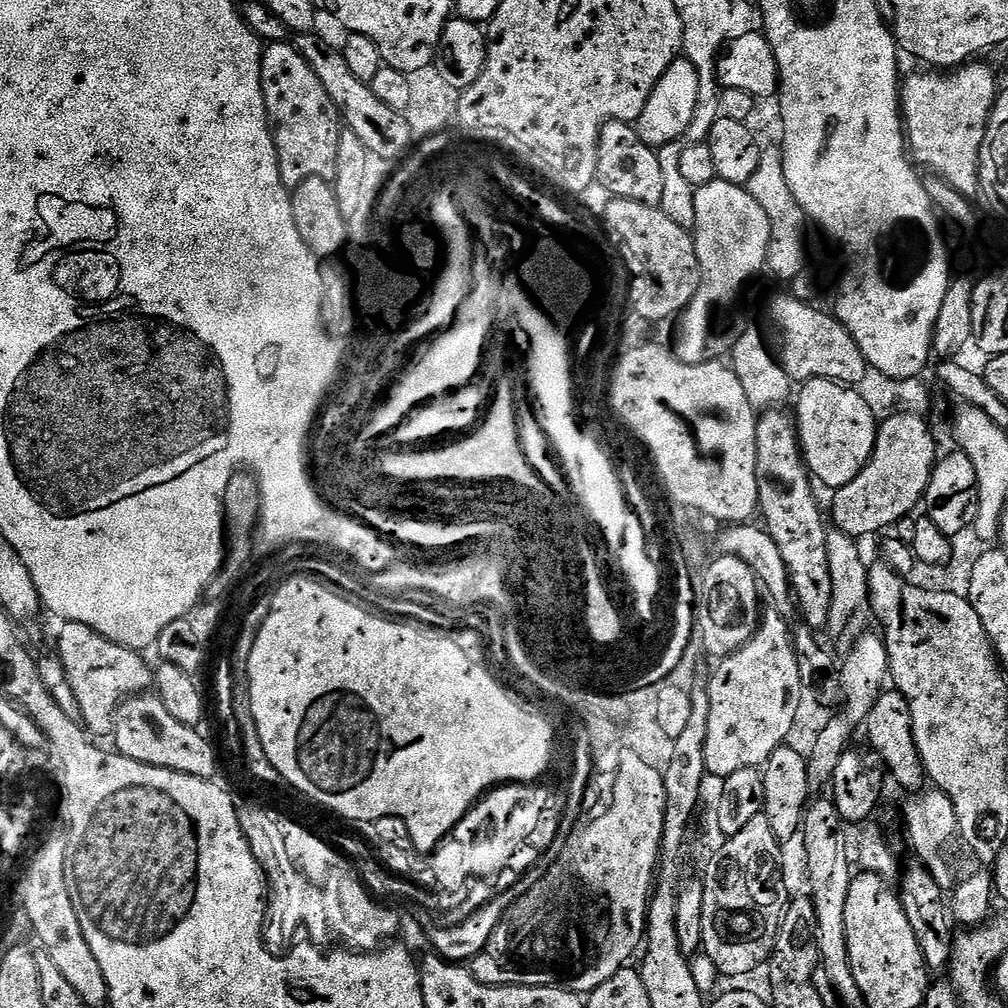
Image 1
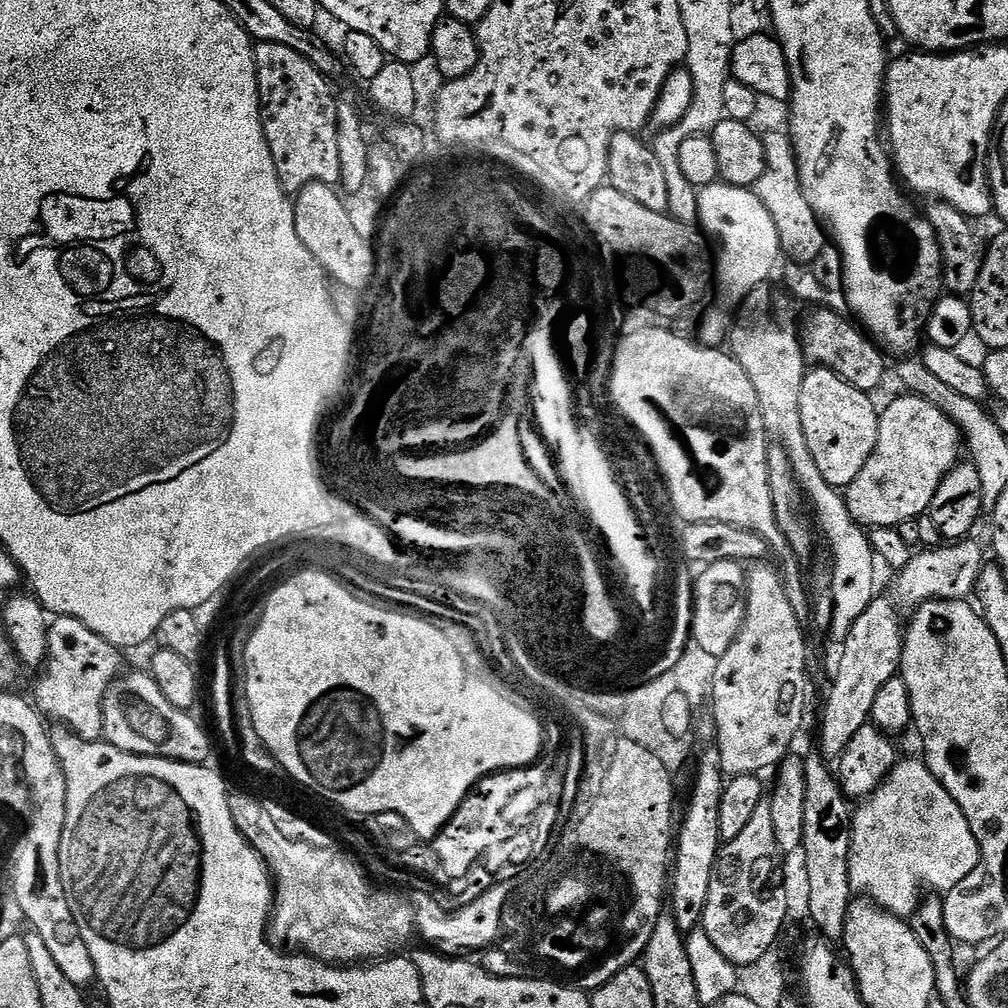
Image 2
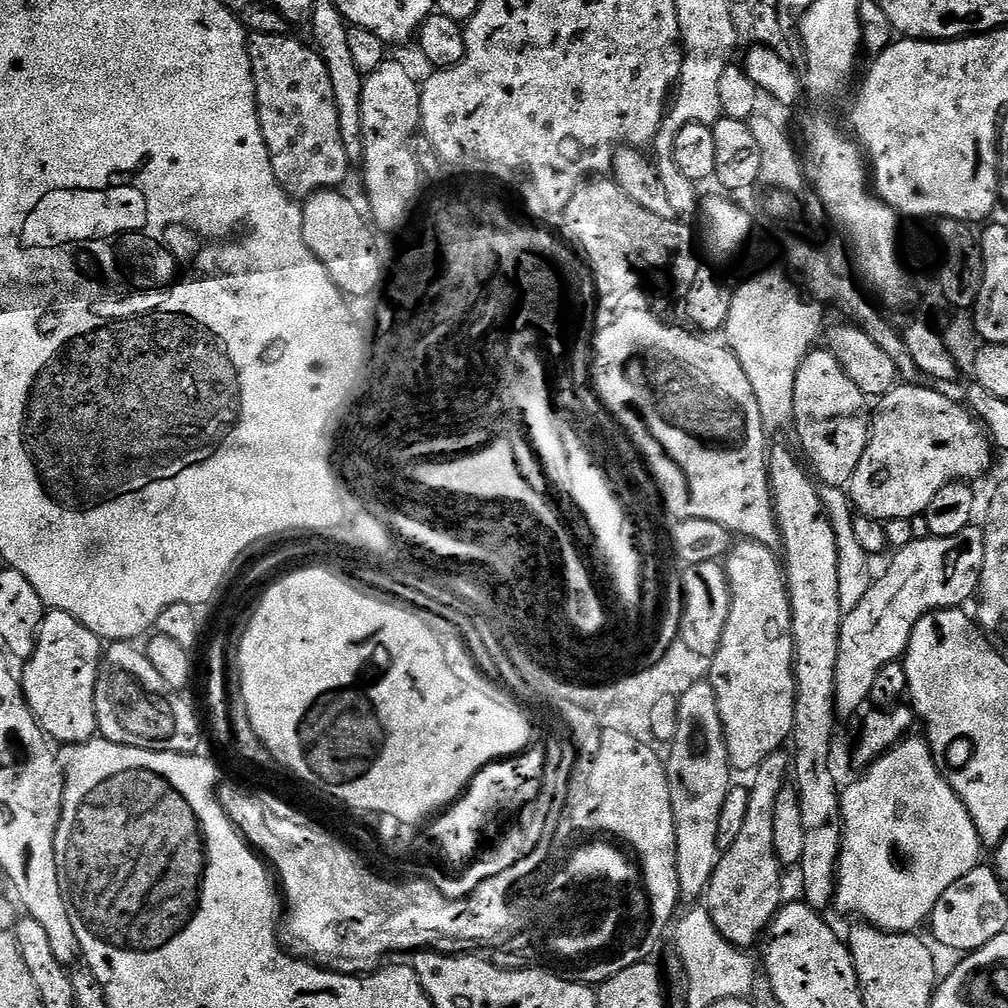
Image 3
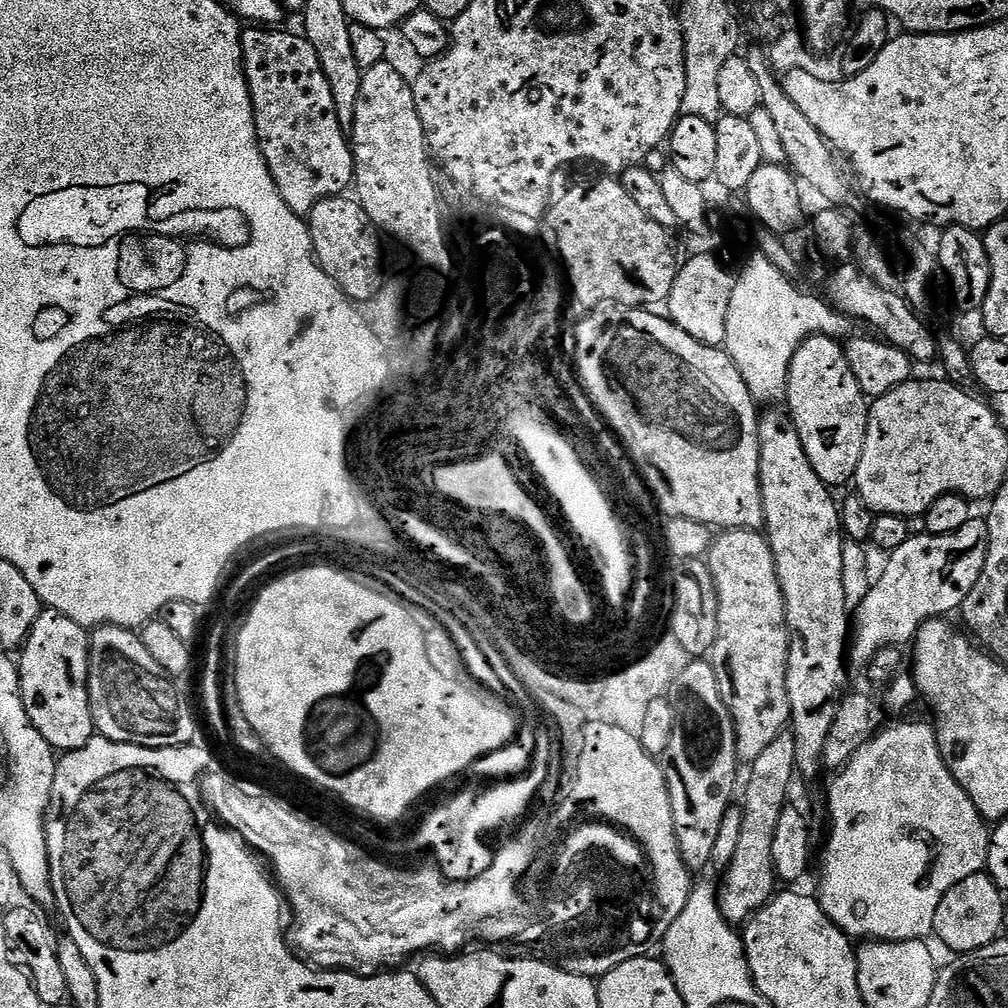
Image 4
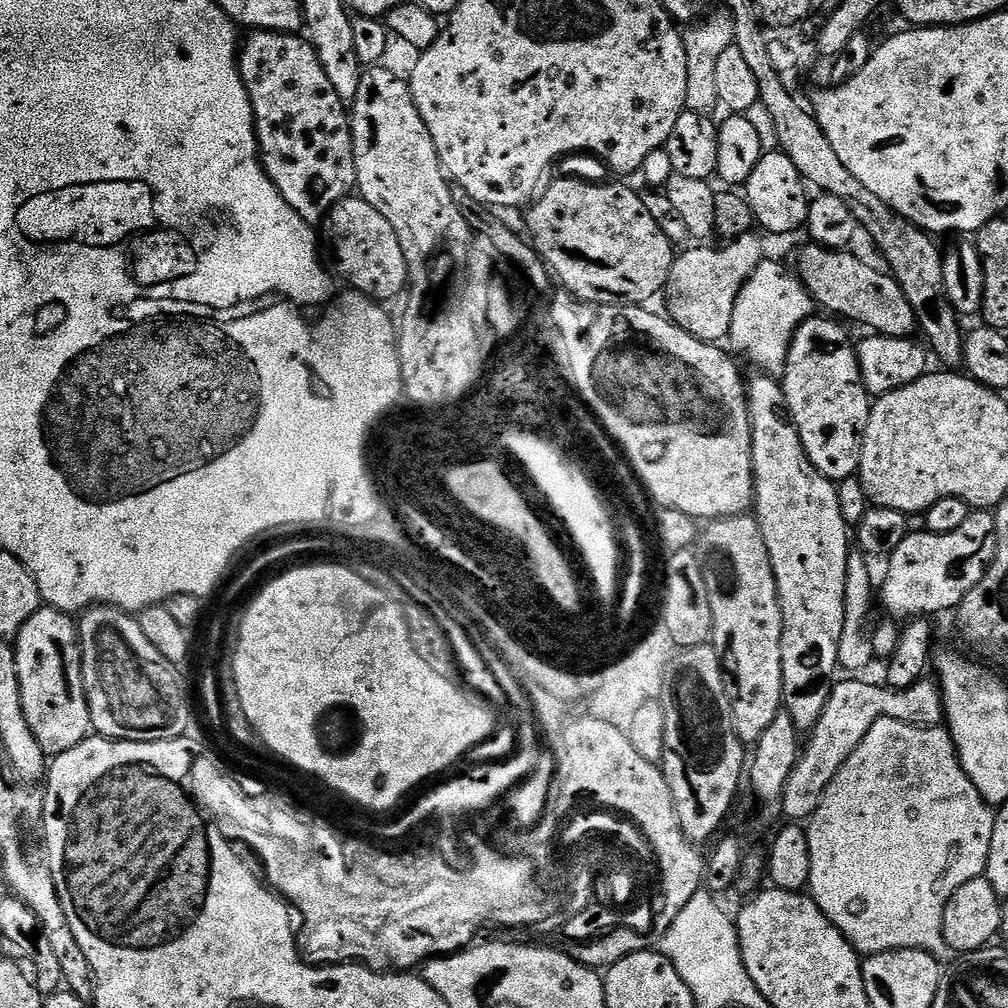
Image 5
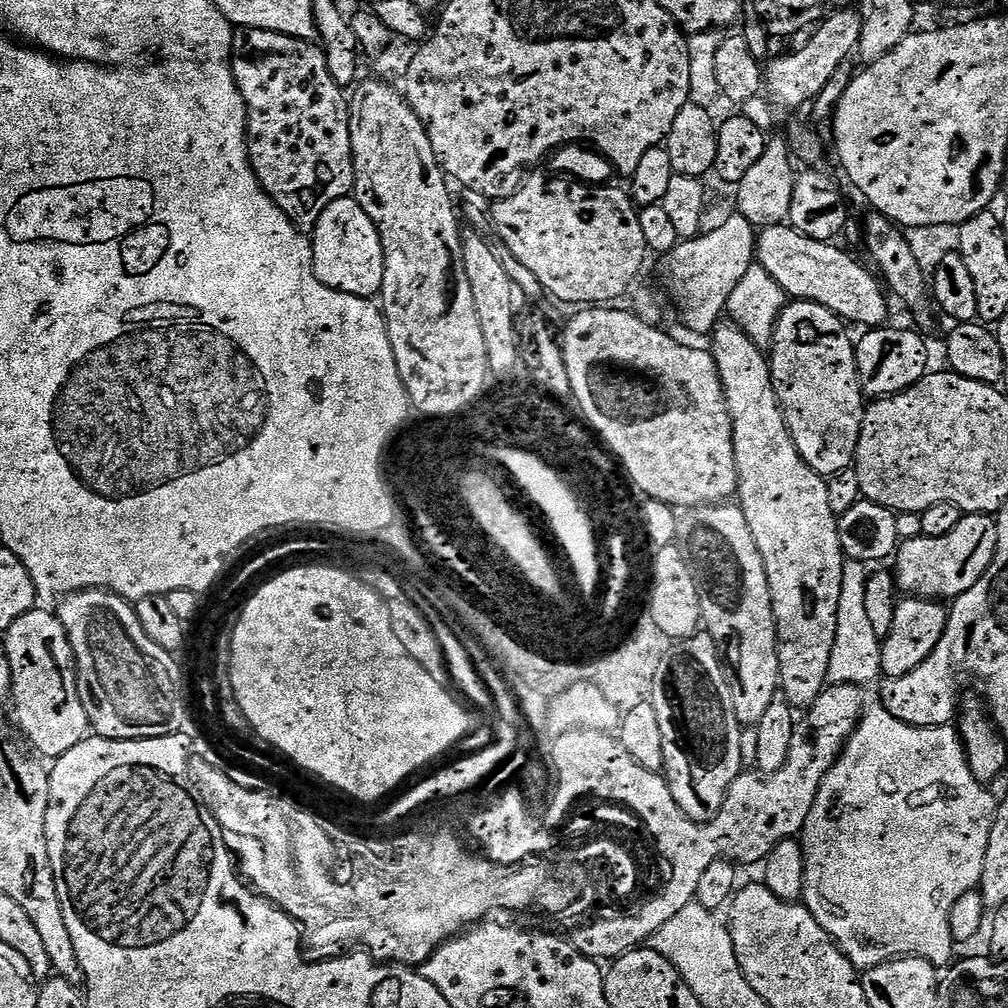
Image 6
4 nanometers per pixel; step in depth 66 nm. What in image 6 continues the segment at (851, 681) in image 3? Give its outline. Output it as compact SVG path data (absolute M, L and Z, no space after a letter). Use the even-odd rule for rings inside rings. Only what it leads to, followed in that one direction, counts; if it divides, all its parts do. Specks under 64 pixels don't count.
M988 514L961 515L958 526L942 538L926 535L903 541L896 549L894 575L901 593L912 598L931 598L951 602L966 594L986 574L998 546L998 526Z

